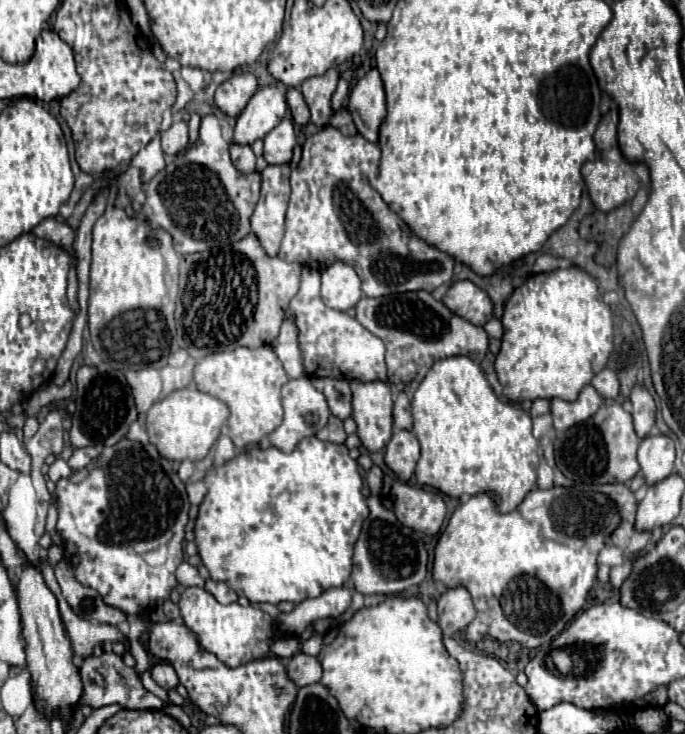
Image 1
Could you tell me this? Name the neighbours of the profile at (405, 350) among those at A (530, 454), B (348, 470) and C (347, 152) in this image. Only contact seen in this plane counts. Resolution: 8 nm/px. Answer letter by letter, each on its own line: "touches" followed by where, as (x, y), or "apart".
A: touches (450, 357)
B: apart
C: touches (397, 292)

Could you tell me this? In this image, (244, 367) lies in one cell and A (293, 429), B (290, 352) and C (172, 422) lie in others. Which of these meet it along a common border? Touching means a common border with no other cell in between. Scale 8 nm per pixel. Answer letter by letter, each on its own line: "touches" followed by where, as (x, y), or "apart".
A: touches (281, 405)
B: touches (281, 363)
C: touches (215, 397)

